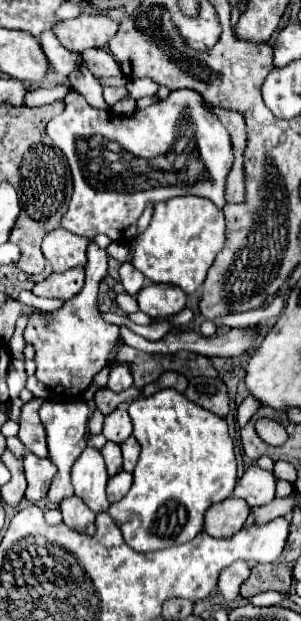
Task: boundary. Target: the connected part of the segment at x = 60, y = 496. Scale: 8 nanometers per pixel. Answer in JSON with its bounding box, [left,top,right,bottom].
[40,401,90,505]

